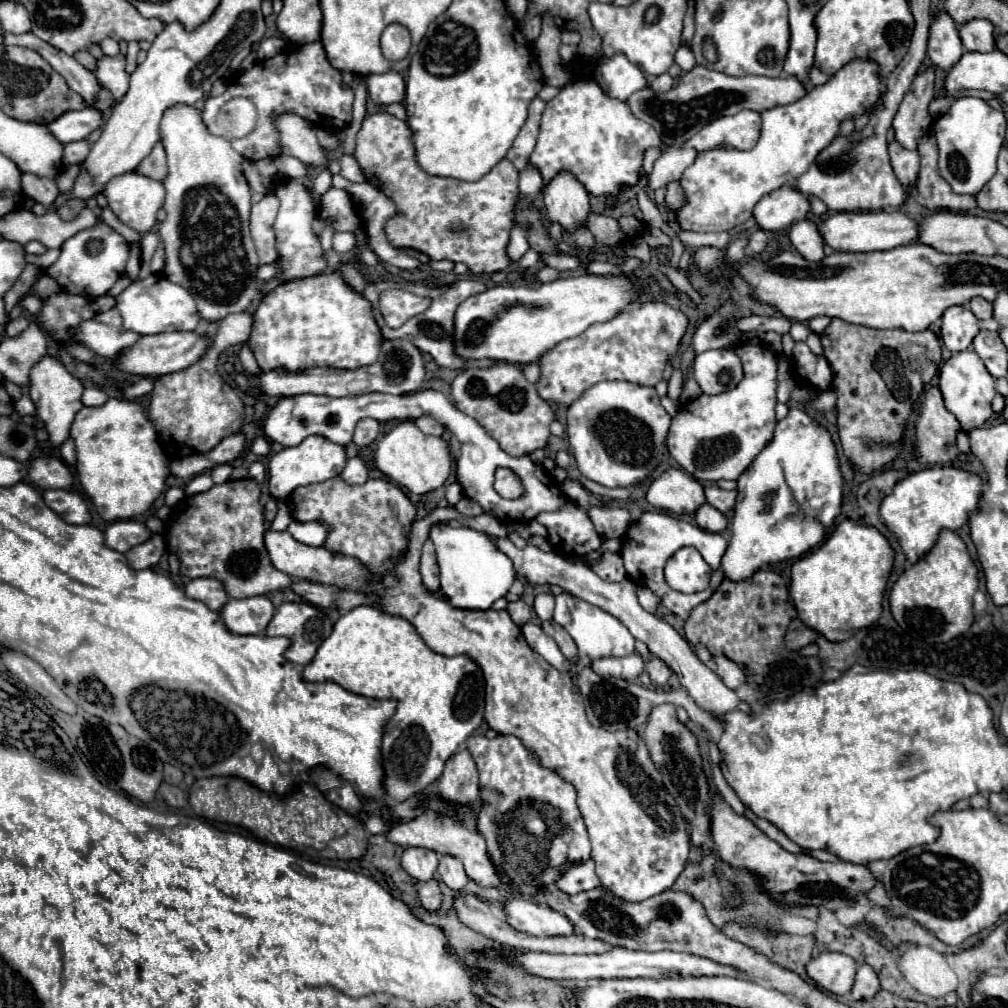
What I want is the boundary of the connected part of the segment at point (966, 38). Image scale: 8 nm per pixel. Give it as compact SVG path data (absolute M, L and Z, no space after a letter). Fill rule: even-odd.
M969 20L959 26L959 34L967 50L977 50L977 52L995 50L993 24L989 20Z

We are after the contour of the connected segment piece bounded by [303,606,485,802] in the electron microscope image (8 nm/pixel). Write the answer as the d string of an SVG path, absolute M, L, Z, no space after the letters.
M357 606L343 614L333 632L321 642L311 664L303 668L303 680L307 682L335 682L347 692L365 698L387 698L397 702L393 718L385 724L381 742L381 766L385 794L395 802L425 792L439 780L445 762L457 752L457 748L479 728L485 710L485 686L479 668L467 656L447 658L427 648L417 630L399 616L385 614L373 606Z

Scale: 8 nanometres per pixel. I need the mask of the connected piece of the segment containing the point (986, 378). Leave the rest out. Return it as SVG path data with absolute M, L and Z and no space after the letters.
M973 350L955 352L947 362L943 362L943 366L939 370L939 388L941 388L947 410L959 420L959 424L965 432L983 426L991 418L991 414L993 414L991 400L997 394L995 378L991 378L991 374L987 374L983 360Z

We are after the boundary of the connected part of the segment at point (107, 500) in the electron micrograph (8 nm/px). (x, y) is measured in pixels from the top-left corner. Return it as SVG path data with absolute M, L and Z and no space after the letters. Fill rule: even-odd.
M109 398L103 406L81 408L71 424L77 450L77 476L99 516L107 522L143 514L165 490L170 459L139 402Z

